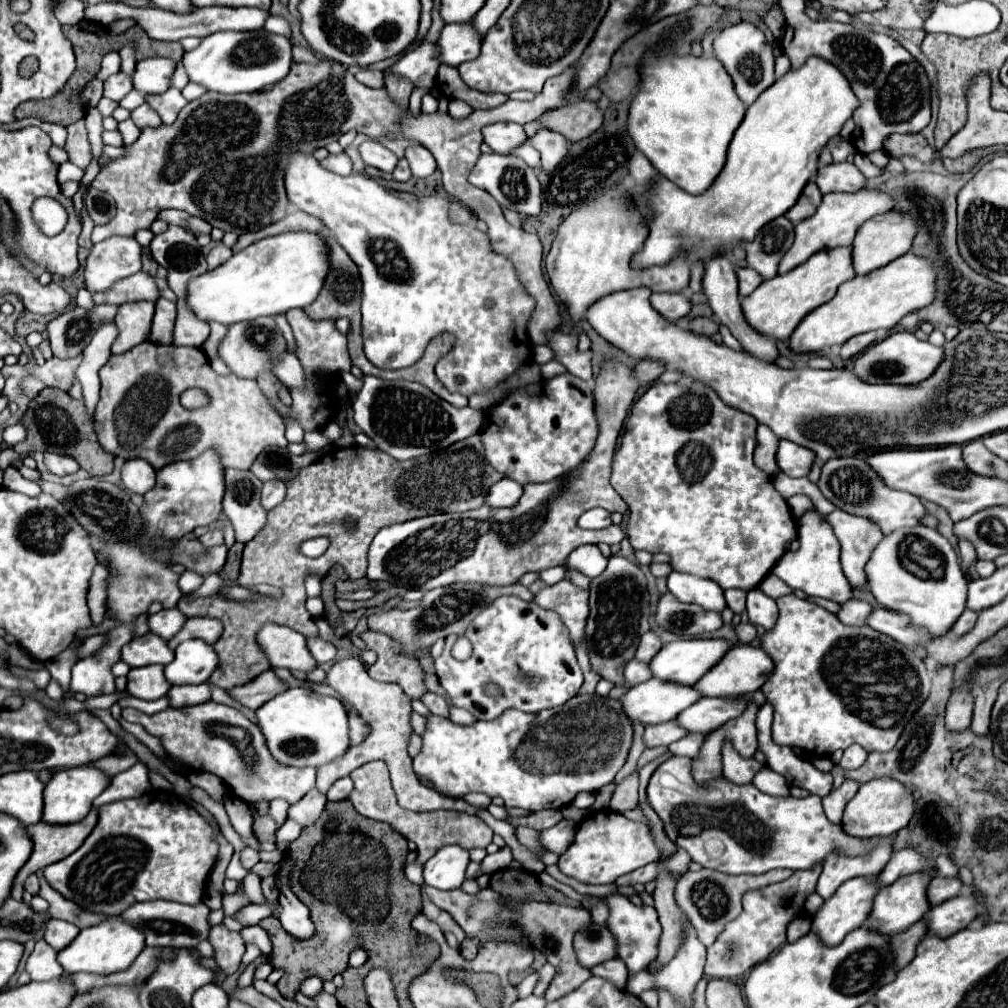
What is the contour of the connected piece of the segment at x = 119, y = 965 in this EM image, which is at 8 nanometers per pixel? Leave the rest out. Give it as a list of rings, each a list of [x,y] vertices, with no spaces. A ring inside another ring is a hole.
[[[111,917],[93,927],[85,927],[69,947],[59,951],[57,959],[65,967],[65,973],[85,971],[85,973],[111,975],[117,971],[125,971],[135,961],[135,957],[143,951],[143,947],[145,947],[145,935],[141,935],[137,927],[125,923],[125,919]]]

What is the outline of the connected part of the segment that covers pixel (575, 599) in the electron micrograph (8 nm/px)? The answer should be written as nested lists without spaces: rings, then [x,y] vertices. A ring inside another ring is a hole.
[[[569,579],[559,581],[557,585],[541,589],[533,603],[539,607],[547,607],[549,611],[555,611],[565,627],[569,629],[573,647],[579,647],[579,643],[585,639],[585,623],[589,617],[589,591],[573,585]]]

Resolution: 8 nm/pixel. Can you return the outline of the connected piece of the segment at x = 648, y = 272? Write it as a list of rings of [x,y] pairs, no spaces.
[[[615,183],[609,191],[597,195],[589,207],[581,207],[581,211],[573,211],[557,231],[553,247],[545,257],[545,267],[549,275],[549,283],[559,295],[559,299],[567,305],[571,317],[579,321],[585,317],[587,307],[595,303],[599,297],[621,291],[633,289],[639,285],[651,287],[655,293],[669,293],[669,291],[685,291],[689,285],[689,253],[681,251],[669,265],[657,265],[649,269],[633,269],[631,259],[649,235],[647,217],[639,207],[629,203],[629,189],[625,185]]]

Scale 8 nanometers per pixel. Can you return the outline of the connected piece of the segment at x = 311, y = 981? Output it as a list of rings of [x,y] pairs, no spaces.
[[[307,977],[301,983],[301,993],[305,993],[307,997],[315,997],[321,989],[323,989],[323,981],[319,977]]]

